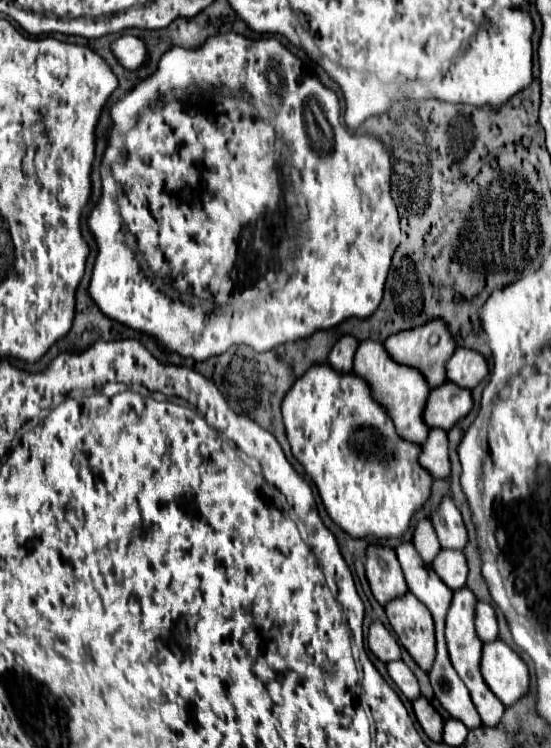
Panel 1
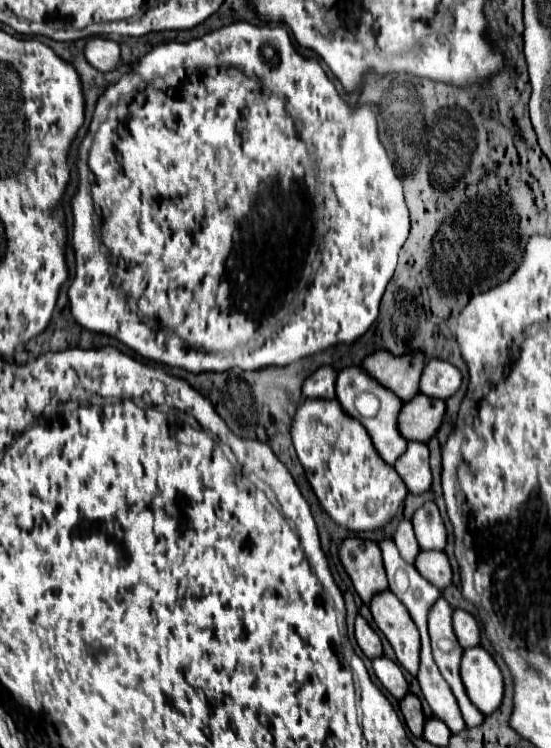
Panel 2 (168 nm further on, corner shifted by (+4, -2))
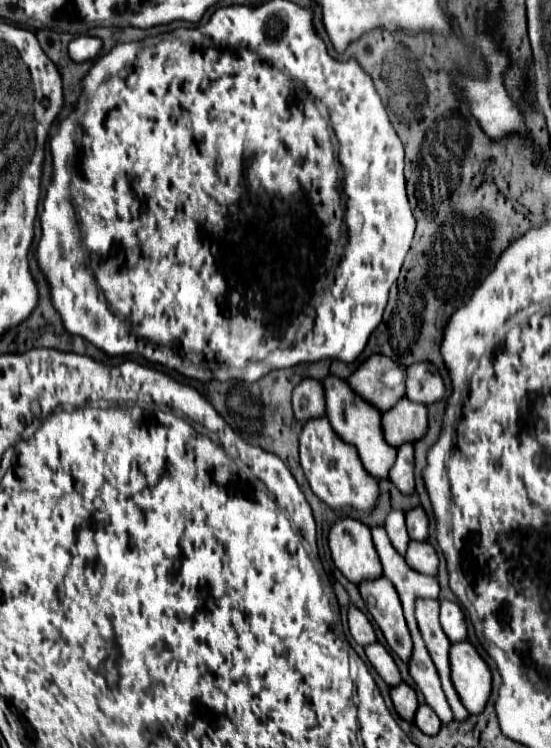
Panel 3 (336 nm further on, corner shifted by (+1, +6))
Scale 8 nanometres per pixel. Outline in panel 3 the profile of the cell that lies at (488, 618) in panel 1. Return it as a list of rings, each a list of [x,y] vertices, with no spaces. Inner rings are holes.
[[[442,600],[440,602],[442,612],[442,630],[448,634],[452,642],[464,642],[468,638],[468,624],[462,608],[456,602]]]

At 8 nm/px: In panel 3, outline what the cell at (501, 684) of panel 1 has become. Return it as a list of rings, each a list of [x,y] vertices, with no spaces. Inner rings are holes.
[[[458,642],[450,650],[452,682],[470,714],[484,712],[492,694],[492,670],[470,642]]]

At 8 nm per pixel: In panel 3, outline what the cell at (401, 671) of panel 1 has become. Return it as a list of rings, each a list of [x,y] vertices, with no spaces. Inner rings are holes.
[[[370,644],[364,648],[366,650],[366,656],[368,660],[372,662],[374,670],[382,676],[382,680],[388,684],[388,686],[398,686],[402,684],[402,676],[400,676],[400,670],[394,662],[394,658],[390,656],[390,652],[382,646],[382,644]]]

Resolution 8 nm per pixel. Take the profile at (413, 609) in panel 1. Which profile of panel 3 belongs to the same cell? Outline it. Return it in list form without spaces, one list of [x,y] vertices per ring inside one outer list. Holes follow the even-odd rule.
[[[380,576],[376,580],[366,580],[360,584],[360,594],[362,594],[362,600],[366,602],[366,608],[378,622],[380,630],[384,632],[390,648],[404,662],[410,662],[412,638],[410,638],[410,630],[406,626],[402,604],[400,604],[394,584],[384,576]]]

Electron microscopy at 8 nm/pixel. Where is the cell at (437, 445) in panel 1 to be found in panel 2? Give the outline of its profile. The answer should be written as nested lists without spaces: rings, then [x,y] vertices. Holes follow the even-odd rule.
[[[409,442],[405,454],[395,462],[397,474],[401,474],[409,494],[423,494],[431,488],[429,450],[421,442]]]

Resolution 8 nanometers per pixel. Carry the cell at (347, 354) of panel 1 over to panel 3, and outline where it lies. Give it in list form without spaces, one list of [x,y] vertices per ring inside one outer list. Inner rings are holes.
[[[304,378],[296,388],[292,396],[294,416],[300,422],[306,422],[308,418],[324,416],[324,386],[316,378]]]

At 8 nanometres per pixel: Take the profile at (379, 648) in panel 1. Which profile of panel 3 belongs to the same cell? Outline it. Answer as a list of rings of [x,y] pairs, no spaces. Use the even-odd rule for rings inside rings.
[[[350,606],[348,608],[348,626],[350,626],[352,638],[360,646],[368,646],[368,644],[374,644],[376,642],[376,632],[374,632],[370,620],[356,606]]]

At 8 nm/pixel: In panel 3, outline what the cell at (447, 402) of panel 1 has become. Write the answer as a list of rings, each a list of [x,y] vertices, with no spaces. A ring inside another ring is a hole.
[[[402,398],[394,408],[382,414],[384,436],[392,446],[420,440],[428,430],[428,408]]]

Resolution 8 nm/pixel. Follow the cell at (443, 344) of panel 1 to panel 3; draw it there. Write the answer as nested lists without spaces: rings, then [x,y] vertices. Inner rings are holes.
[[[372,354],[366,362],[358,366],[358,370],[348,378],[348,384],[356,394],[364,400],[378,406],[382,412],[390,410],[400,398],[406,396],[406,382],[400,382],[394,388],[382,384],[382,376],[388,370],[394,370],[398,364],[382,354]]]

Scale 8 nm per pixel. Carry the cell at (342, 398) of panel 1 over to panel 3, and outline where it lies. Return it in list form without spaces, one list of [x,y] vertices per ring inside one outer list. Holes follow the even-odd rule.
[[[326,416],[310,418],[302,426],[302,432],[300,432],[300,464],[304,468],[304,474],[310,482],[312,492],[322,502],[326,502],[332,510],[356,508],[360,512],[372,512],[378,506],[380,480],[364,468],[360,456],[356,452],[356,446],[344,442],[332,430]]]

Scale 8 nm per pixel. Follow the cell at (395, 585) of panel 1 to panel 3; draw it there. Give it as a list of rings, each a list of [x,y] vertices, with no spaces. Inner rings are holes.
[[[354,518],[338,520],[328,534],[336,568],[354,584],[382,576],[380,558],[372,542],[370,528]],[[350,560],[350,562],[342,562]]]

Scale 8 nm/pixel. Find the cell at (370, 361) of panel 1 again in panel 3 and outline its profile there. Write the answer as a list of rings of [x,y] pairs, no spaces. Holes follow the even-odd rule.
[[[328,376],[322,382],[324,382],[324,390],[326,390],[326,416],[328,416],[330,424],[334,424],[334,430],[340,434],[340,438],[344,438],[344,442],[352,442],[358,448],[360,460],[364,462],[364,468],[368,472],[376,474],[376,478],[388,478],[388,472],[396,460],[398,450],[394,446],[390,446],[388,440],[384,438],[382,412],[376,406],[372,406],[370,402],[358,398],[346,380],[342,380],[338,376]]]

